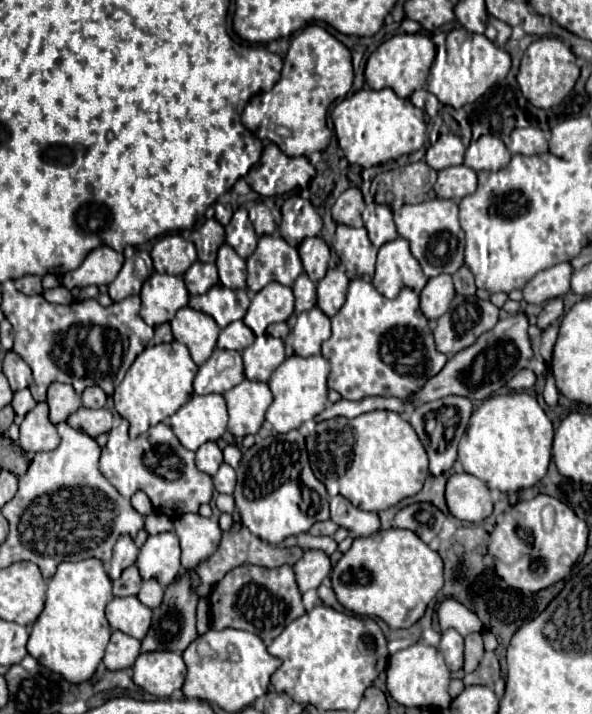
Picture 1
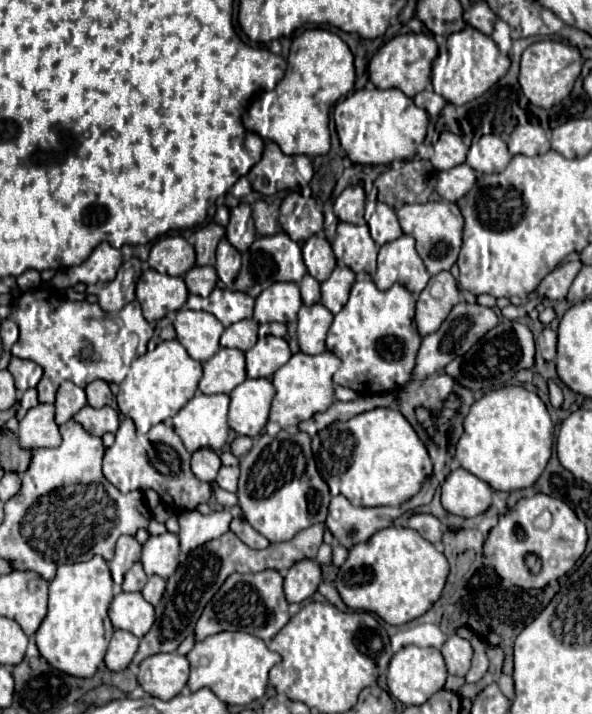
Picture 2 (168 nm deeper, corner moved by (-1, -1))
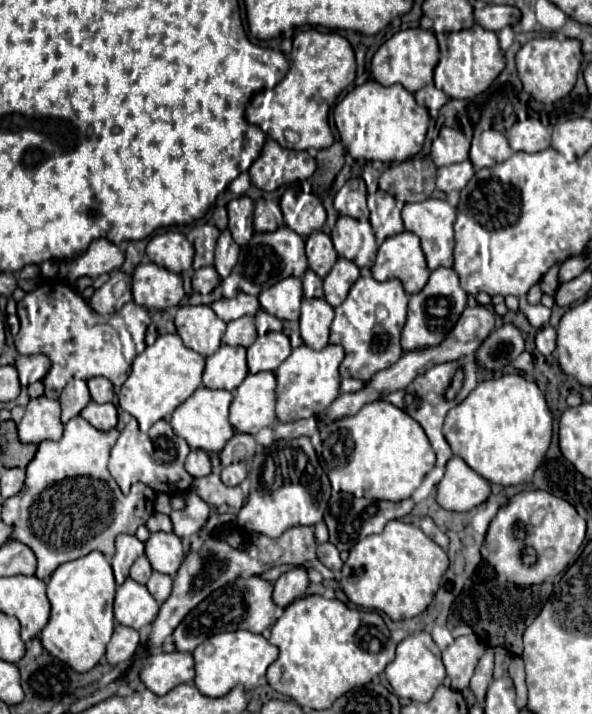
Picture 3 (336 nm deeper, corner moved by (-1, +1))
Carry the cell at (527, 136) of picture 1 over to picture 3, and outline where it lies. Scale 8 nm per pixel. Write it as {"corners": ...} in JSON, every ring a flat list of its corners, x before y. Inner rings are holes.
{"corners":[[528,118,516,122,508,132,506,138,512,150,522,152,540,152,550,148,551,126,544,126,538,118]]}

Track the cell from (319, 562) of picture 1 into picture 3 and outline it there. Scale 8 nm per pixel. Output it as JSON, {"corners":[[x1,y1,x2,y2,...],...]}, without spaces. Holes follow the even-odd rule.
{"corners":[[292,568,286,574,282,574,276,582,274,582,274,602,278,606,288,606,292,604,296,598,304,596,306,588,308,588,308,570,306,568]]}

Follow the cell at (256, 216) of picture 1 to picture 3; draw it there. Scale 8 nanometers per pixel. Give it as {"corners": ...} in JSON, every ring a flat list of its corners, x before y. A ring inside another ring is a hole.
{"corners":[[260,198,254,208,254,228,256,232,274,232,283,224,283,214,279,202]]}

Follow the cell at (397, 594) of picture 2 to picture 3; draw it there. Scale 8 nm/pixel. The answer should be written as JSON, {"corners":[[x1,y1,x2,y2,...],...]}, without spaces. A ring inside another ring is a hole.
{"corners":[[392,520,380,534,368,536,350,550,350,556,340,572,340,584,348,600,356,606,380,610,392,620,406,620,428,608,446,568,446,552,416,524]]}

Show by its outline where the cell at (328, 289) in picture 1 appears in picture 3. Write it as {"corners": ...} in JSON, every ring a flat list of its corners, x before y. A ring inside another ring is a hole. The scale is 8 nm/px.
{"corners":[[338,258,334,268,324,278,324,298,326,298,326,302,332,308,340,306,346,300,350,286,358,280,358,276,360,276,360,270,354,262,350,262,346,258]]}

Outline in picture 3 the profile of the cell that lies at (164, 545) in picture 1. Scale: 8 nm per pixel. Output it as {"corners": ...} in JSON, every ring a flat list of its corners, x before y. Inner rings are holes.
{"corners":[[154,532,146,540,146,556,156,572,174,576,180,562,184,560,182,542,172,532]]}

